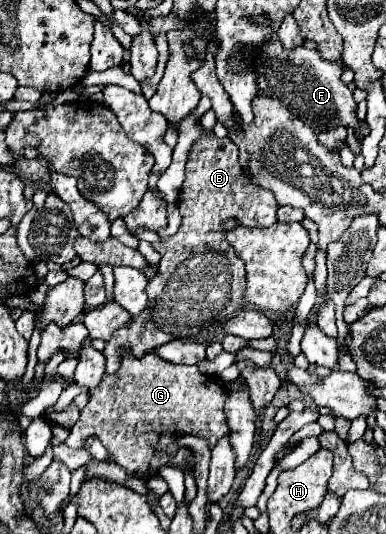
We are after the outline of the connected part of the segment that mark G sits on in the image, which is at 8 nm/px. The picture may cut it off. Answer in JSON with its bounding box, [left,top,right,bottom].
[81,350,229,478]

